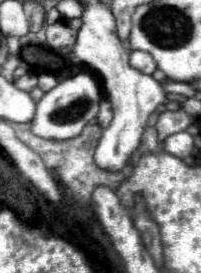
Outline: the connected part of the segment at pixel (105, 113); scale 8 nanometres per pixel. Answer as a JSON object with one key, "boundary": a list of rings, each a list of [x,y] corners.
{"boundary":[[[104,99],[100,105],[100,113],[98,113],[98,125],[102,129],[106,129],[106,125],[110,125],[110,121],[112,121],[112,109],[110,109],[110,103]]]}

